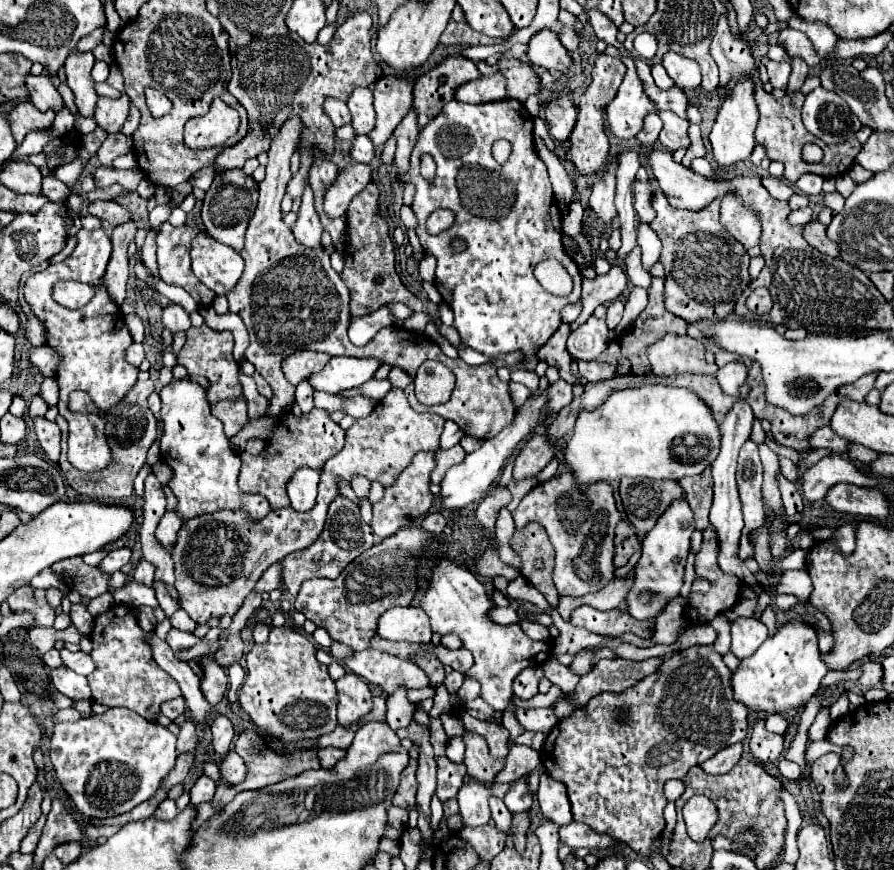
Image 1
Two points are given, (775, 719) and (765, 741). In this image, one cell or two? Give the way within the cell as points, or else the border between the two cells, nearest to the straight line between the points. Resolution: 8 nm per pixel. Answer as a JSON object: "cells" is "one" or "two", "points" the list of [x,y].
{"cells":"two","points":[[764,721],[767,731],[784,735]]}

